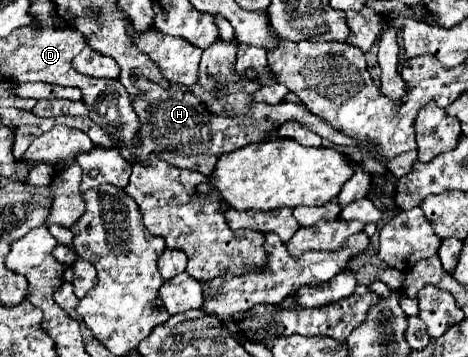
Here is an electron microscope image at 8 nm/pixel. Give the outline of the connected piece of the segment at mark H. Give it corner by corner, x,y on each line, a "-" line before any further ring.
132,76
132,80
136,80
136,88
138,88
138,94
132,96
132,108
140,120
140,144
136,144
132,152
140,156
140,160
136,160
140,164
144,164
144,160
150,160
150,156
156,154
156,158
176,168
190,168
206,176
212,176
216,162
222,154
228,154
252,142
266,140
274,124
284,124
286,120
298,120
334,144
342,144
342,146
356,144
350,136
344,136
342,132
330,128
324,120
308,112
304,104
280,102
272,106
272,104
252,102
248,104
248,112
244,116
212,114
204,108
204,104
200,104
200,100
196,100
196,96
192,96
192,92
188,92
184,84
170,84
168,88
164,88
162,84
142,80
140,76

